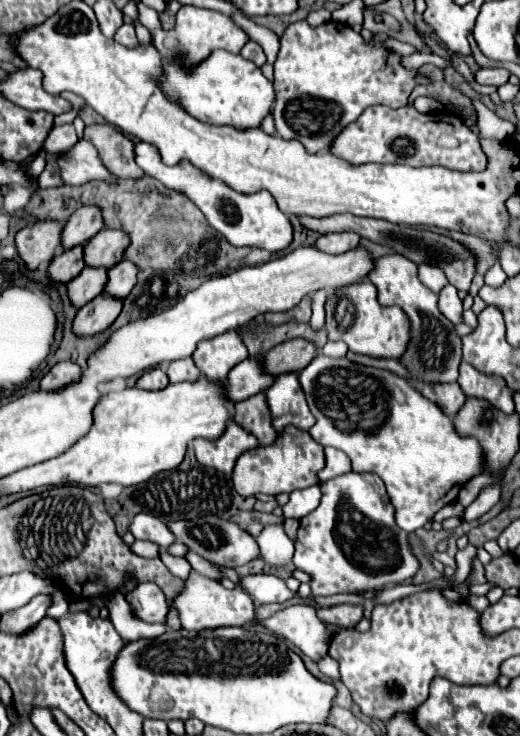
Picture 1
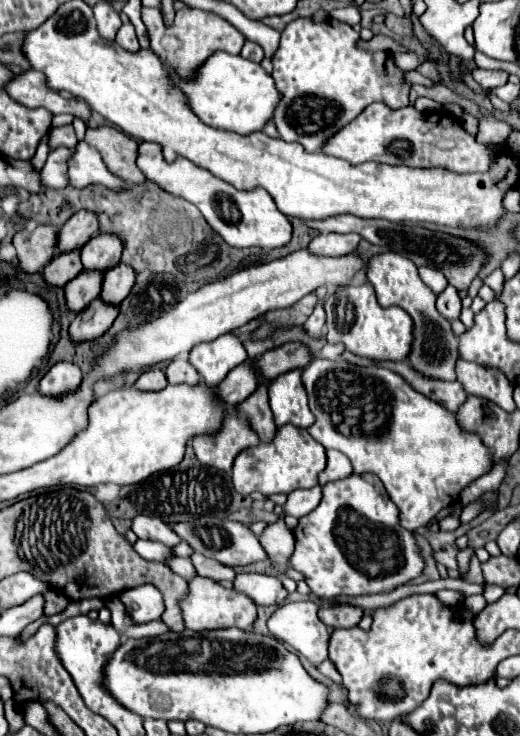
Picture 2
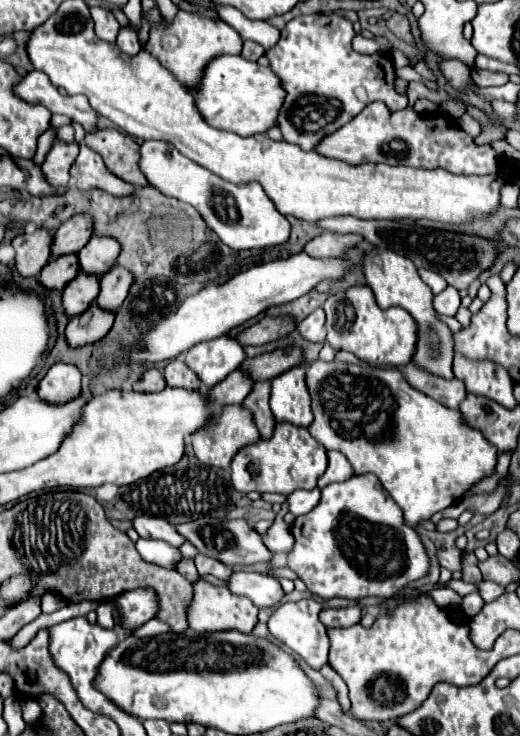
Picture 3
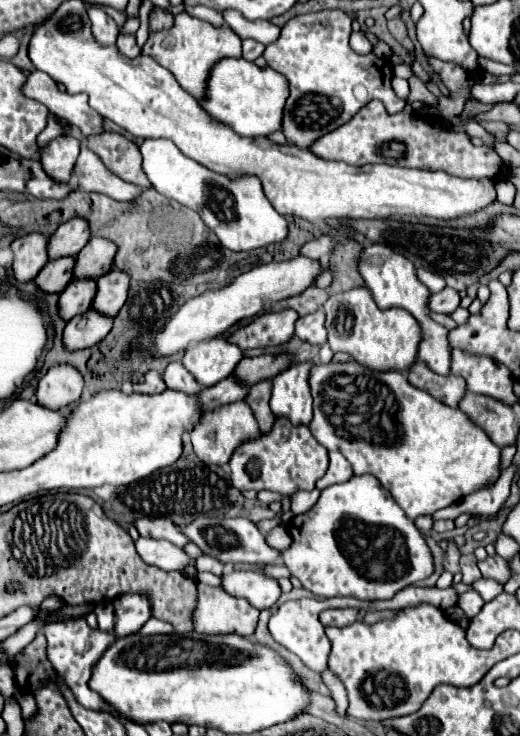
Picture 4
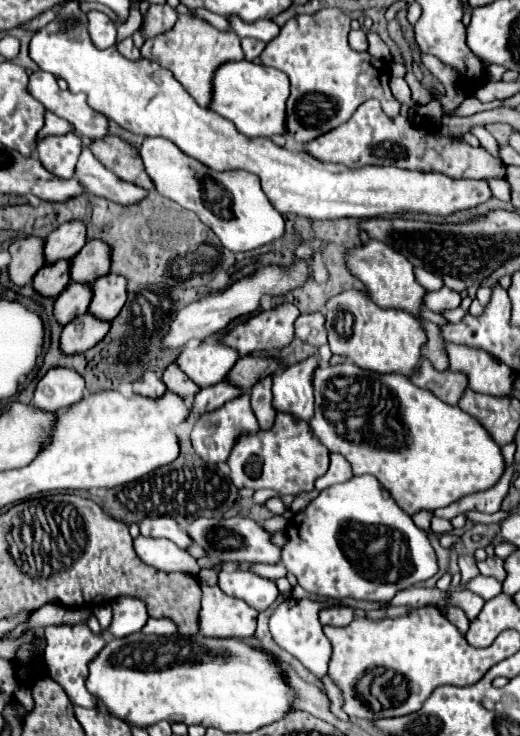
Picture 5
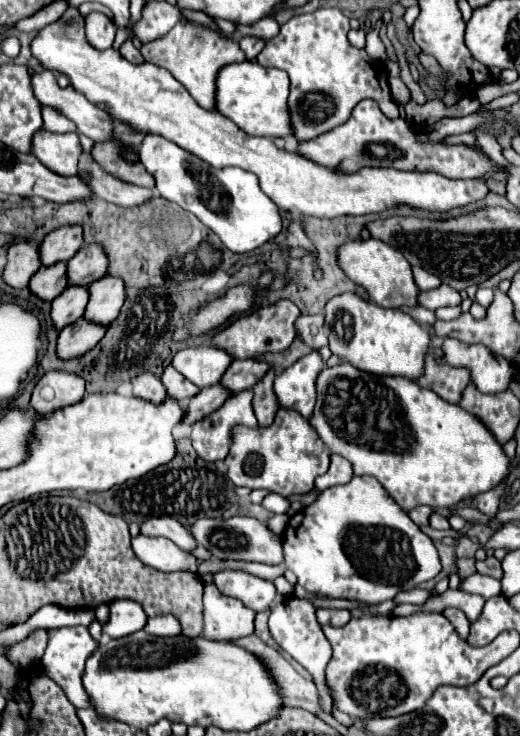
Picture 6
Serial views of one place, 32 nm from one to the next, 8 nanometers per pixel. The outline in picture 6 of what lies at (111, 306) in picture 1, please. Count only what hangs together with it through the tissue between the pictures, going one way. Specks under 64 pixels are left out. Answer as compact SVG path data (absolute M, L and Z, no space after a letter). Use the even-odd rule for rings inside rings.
M84 318L76 320L76 324L70 324L68 328L64 328L58 334L58 340L56 340L58 358L60 360L72 360L76 356L82 356L94 344L100 342L104 332L106 332L106 326L90 324Z

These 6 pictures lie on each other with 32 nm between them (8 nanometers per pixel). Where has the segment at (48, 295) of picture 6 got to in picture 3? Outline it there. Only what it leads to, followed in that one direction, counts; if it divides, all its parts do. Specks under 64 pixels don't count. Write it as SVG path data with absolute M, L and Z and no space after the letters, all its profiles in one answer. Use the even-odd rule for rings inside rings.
M68 254L50 260L40 272L40 284L46 290L64 290L64 286L78 274L78 256Z

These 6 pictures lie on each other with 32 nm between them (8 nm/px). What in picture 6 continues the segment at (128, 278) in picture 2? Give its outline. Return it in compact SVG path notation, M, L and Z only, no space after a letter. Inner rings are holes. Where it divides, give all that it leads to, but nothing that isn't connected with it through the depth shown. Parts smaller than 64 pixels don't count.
M104 276L102 280L96 280L88 286L88 304L84 310L84 318L100 324L100 326L108 326L120 312L122 304L124 304L124 282L116 280L114 276Z

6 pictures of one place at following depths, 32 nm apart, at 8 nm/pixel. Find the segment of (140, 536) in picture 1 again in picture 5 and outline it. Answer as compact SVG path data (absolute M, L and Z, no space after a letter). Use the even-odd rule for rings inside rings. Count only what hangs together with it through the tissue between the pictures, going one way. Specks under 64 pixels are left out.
M170 516L144 518L140 522L140 534L152 536L152 538L168 538L182 550L188 550L194 544L194 540L188 536L188 532Z

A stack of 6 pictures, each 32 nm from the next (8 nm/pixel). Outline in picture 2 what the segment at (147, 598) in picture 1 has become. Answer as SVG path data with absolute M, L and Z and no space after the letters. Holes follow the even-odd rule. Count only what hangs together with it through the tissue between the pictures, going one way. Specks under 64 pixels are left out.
M144 584L140 588L124 590L120 594L120 600L126 608L128 618L134 624L144 624L152 620L160 620L160 614L164 612L162 606L162 596L152 584Z

